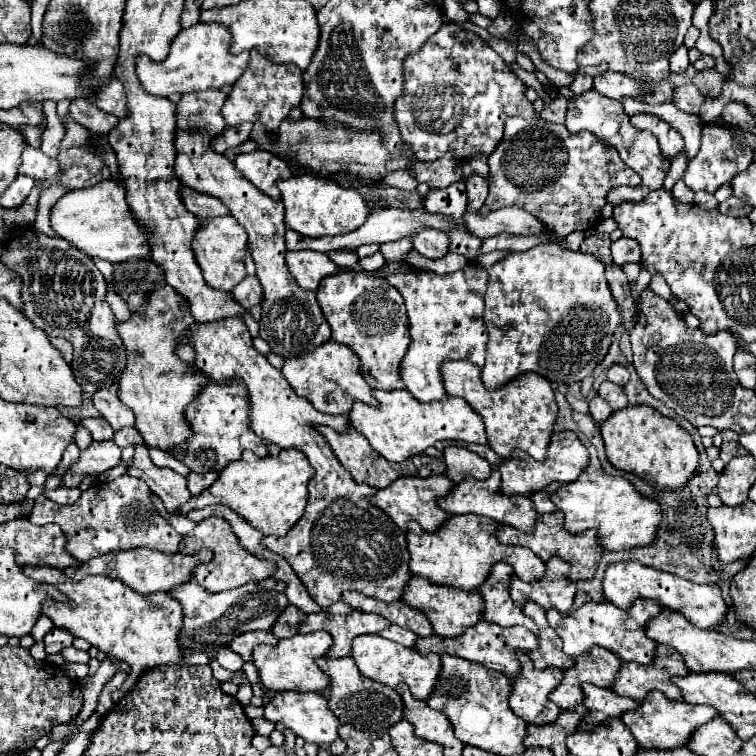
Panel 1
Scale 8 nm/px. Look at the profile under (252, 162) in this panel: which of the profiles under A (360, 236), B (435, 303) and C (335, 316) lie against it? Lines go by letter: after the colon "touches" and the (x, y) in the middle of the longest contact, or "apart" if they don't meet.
A: apart
B: apart
C: apart

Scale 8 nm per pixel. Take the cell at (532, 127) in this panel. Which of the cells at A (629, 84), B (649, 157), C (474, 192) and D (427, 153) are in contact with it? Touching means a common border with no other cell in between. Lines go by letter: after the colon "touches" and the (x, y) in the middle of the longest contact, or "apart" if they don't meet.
A: apart
B: touches (617, 152)
C: touches (488, 191)
D: touches (503, 129)

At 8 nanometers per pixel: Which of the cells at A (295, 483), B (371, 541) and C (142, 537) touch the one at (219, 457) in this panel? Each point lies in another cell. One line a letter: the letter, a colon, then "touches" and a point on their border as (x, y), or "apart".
A: touches (241, 455)
B: touches (249, 403)
C: apart

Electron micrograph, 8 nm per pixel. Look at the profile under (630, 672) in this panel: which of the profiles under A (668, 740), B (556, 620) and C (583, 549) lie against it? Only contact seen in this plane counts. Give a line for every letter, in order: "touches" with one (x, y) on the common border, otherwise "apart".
A: touches (663, 694)
B: touches (644, 664)
C: apart

